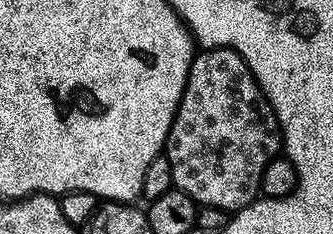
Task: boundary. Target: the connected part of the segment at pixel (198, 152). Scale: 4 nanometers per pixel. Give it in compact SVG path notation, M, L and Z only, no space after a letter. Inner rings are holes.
M208 48L200 51L191 61L191 69L187 75L187 85L183 91L183 97L179 103L175 120L172 122L171 129L167 135L165 155L169 162L169 168L172 170L172 185L180 188L185 194L189 194L189 198L193 198L196 205L236 212L252 204L260 195L259 187L261 186L261 178L265 174L265 166L269 166L269 162L280 155L280 152L281 133L279 123L275 117L275 111L267 100L267 95L263 93L263 87L260 86L255 75L249 70L247 63L232 48Z

